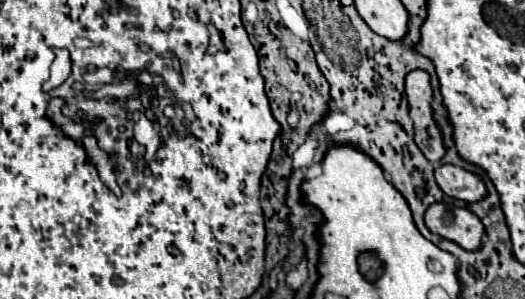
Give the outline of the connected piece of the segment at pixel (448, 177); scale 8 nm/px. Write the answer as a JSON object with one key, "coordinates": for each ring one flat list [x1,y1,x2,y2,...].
{"coordinates":[[440,165,434,169,434,177,436,177,436,183,440,185,440,189,454,199,474,203,486,195,486,187,484,187,482,179,464,171,462,167]]}

